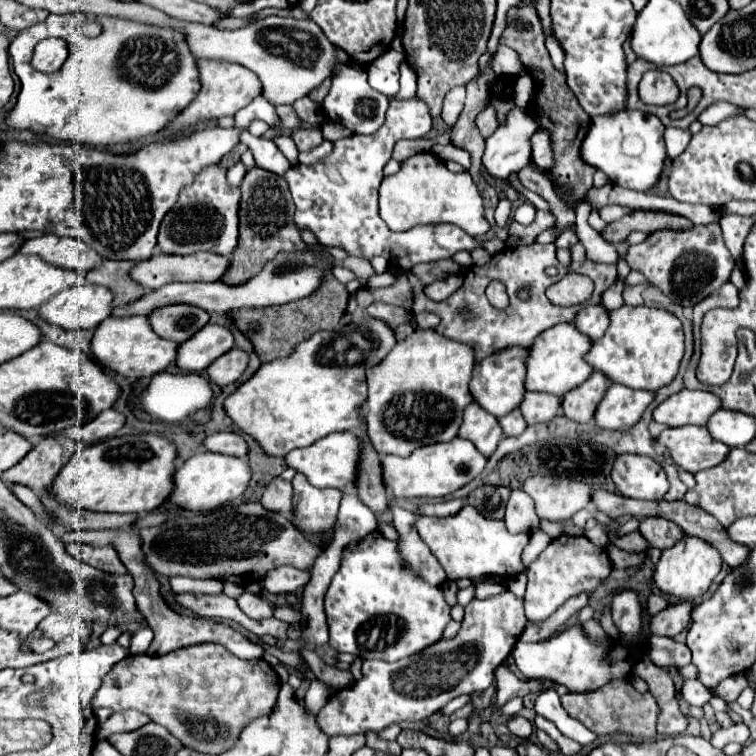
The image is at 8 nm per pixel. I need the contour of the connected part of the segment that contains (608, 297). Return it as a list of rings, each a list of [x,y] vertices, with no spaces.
[[[623,281],[613,283],[613,287],[609,287],[609,291],[605,291],[605,295],[601,297],[601,305],[603,305],[607,311],[613,311],[613,309],[621,307],[621,305],[623,305],[621,291],[623,291]]]

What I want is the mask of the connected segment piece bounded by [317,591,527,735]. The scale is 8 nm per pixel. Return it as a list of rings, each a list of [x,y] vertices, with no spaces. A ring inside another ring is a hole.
[[[511,591],[487,599],[473,599],[465,607],[465,619],[453,639],[439,639],[433,647],[425,647],[425,651],[395,663],[363,661],[363,677],[335,691],[317,713],[319,727],[327,735],[379,733],[393,723],[427,719],[459,695],[483,693],[495,681],[495,669],[507,659],[525,625],[527,619],[521,611],[521,599]]]

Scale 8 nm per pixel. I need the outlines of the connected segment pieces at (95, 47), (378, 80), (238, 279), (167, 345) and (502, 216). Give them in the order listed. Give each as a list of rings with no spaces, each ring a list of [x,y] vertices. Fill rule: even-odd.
[[[83,13],[49,15],[45,21],[19,31],[9,47],[9,53],[15,71],[23,71],[23,91],[19,93],[15,107],[5,115],[5,127],[35,131],[57,141],[77,141],[91,147],[111,147],[119,143],[143,141],[149,135],[159,133],[169,119],[183,111],[195,99],[201,87],[195,59],[181,33],[133,21],[119,21],[113,17],[95,17]],[[87,21],[101,23],[101,35],[93,39],[83,35],[81,27]],[[59,33],[65,33],[65,39],[69,41],[69,57],[63,63],[63,69],[55,73],[37,71],[31,65],[31,53],[35,45],[47,37],[57,37]]]
[[[389,49],[383,55],[379,55],[375,61],[367,65],[367,75],[369,75],[369,85],[387,95],[389,99],[397,95],[399,91],[399,65],[403,61],[403,53]]]
[[[253,167],[243,177],[239,189],[239,245],[233,253],[229,271],[225,271],[225,275],[221,277],[223,283],[247,283],[249,277],[257,275],[257,271],[261,271],[261,267],[265,267],[265,263],[269,263],[269,259],[275,259],[281,251],[301,251],[301,247],[307,247],[293,223],[295,207],[283,177]]]
[[[107,317],[93,333],[91,353],[105,367],[127,379],[153,377],[175,363],[177,343],[161,339],[153,333],[147,317]]]
[[[503,199],[503,201],[499,201],[499,205],[495,209],[495,221],[499,227],[503,227],[503,225],[507,225],[509,217],[511,217],[511,203],[507,199]]]

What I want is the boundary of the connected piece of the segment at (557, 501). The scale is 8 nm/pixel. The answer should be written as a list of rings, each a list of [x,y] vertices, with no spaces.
[[[535,475],[529,477],[521,489],[533,497],[539,519],[547,521],[569,521],[591,501],[591,487],[569,479]]]

